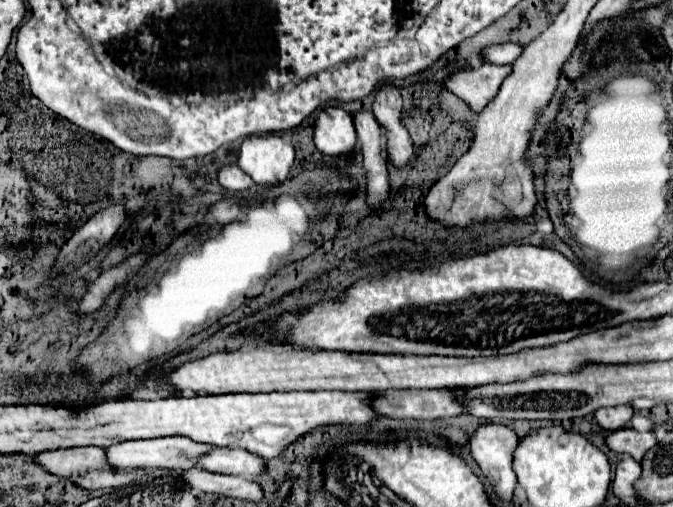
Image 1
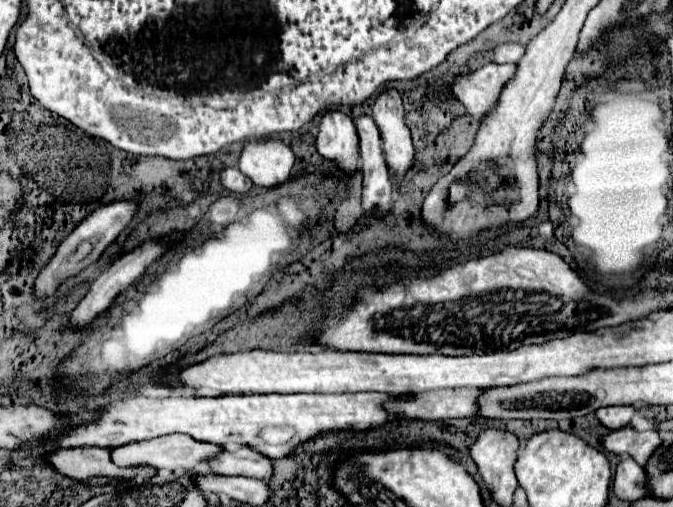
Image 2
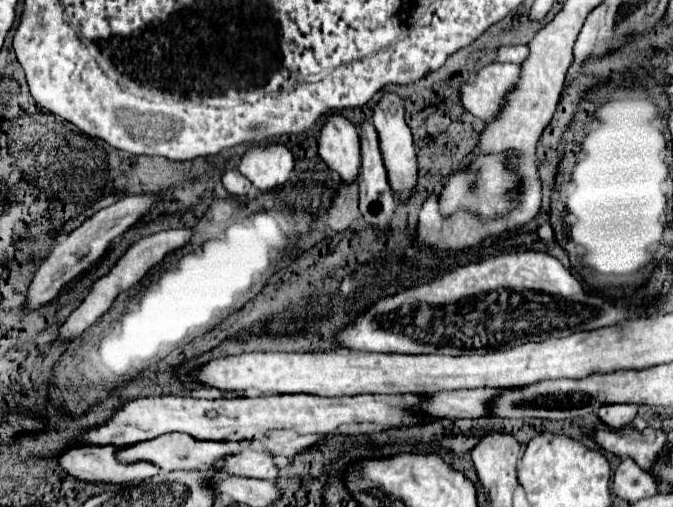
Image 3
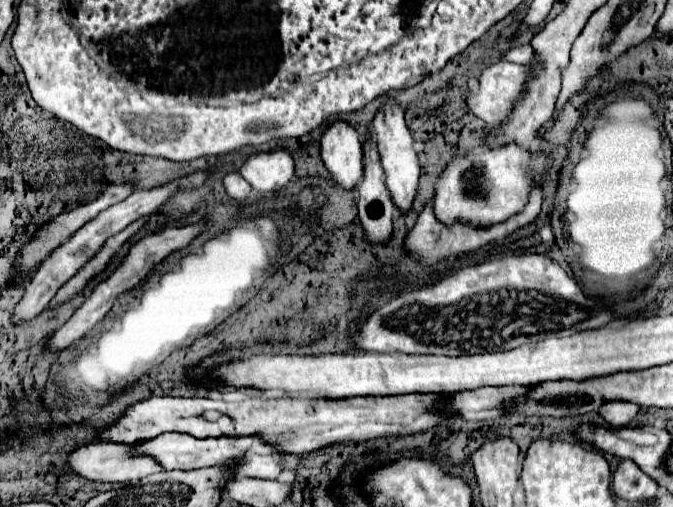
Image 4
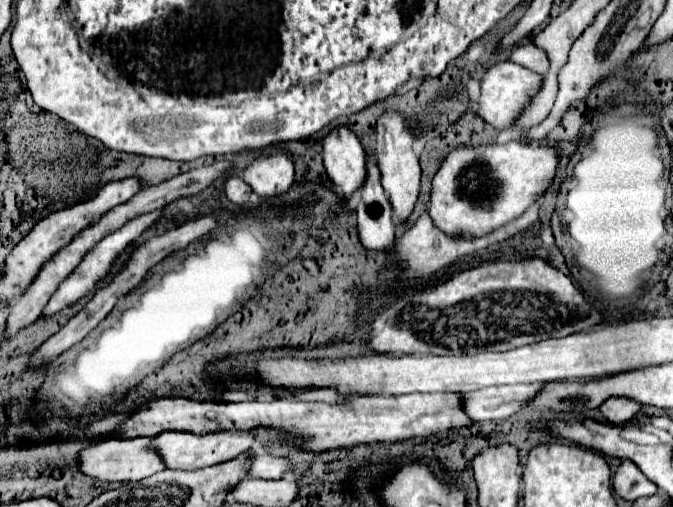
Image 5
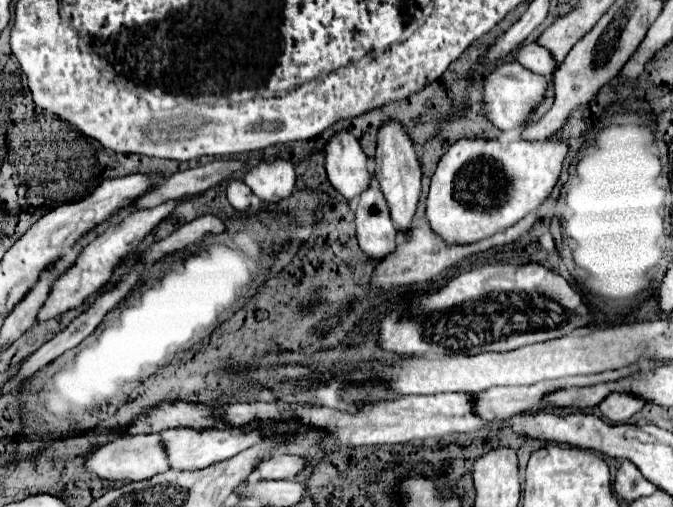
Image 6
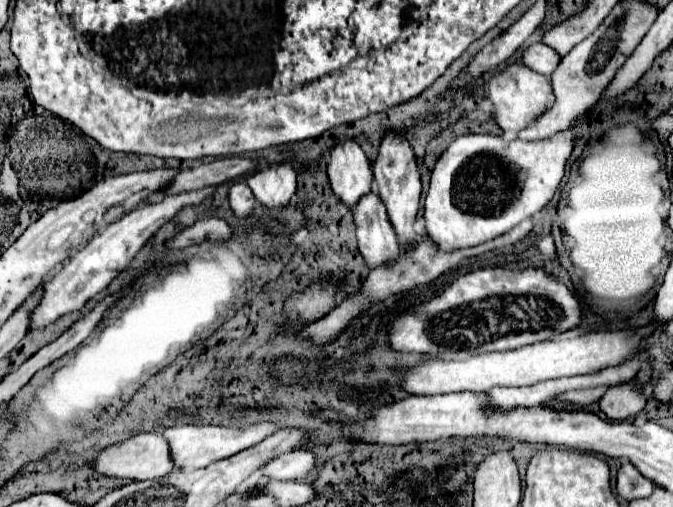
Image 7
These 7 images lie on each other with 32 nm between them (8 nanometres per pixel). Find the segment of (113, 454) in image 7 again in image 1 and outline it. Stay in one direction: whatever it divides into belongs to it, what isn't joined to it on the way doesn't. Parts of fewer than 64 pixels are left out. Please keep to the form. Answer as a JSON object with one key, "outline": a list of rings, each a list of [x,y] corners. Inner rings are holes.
{"outline":[[[76,446],[68,450],[48,450],[34,456],[34,464],[50,474],[68,478],[88,468],[104,468],[104,450],[96,446]]]}

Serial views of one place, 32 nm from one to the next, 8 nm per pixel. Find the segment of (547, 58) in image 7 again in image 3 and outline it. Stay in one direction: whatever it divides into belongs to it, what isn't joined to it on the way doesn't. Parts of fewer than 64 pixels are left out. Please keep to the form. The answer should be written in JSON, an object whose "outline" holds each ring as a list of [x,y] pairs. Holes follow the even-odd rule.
{"outline":[[[500,46],[496,60],[498,62],[516,62],[516,64],[520,64],[520,60],[524,60],[524,56],[528,56],[526,46]]]}

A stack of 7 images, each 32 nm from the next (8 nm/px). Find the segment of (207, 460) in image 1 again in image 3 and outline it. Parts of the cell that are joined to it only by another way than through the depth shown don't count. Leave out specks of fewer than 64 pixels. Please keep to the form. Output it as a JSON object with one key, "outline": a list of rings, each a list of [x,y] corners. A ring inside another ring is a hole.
{"outline":[[[253,441],[253,448],[244,448],[236,454],[228,454],[222,458],[220,464],[214,464],[218,476],[246,476],[246,478],[264,478],[274,480],[278,476],[278,468],[268,456],[264,446],[258,441]]]}

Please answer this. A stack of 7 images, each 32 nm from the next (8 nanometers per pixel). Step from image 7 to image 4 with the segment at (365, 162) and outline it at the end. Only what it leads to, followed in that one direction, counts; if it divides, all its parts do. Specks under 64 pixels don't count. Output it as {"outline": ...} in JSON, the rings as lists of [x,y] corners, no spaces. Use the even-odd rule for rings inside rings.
{"outline":[[[334,120],[328,124],[320,140],[320,156],[342,188],[350,190],[358,184],[364,152],[358,132],[348,122]]]}

